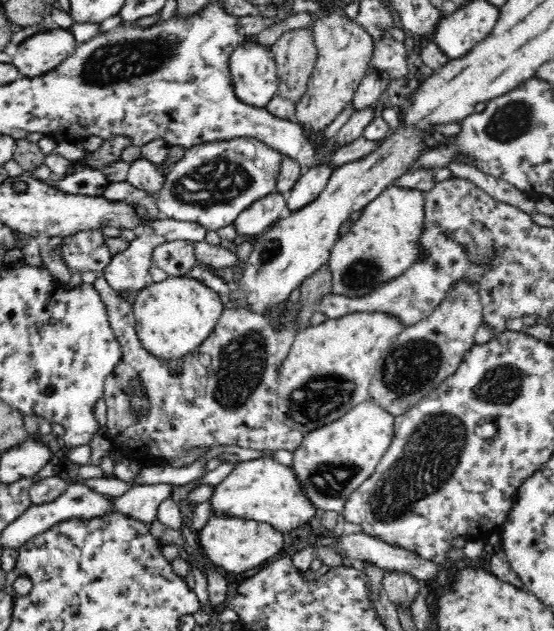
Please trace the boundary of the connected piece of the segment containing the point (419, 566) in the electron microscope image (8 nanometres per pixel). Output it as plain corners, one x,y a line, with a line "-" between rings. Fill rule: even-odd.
364,532
343,536
335,546
341,556
372,561
382,570
407,572
418,580
427,583
438,578
438,565
431,560
420,558
417,554
392,546

